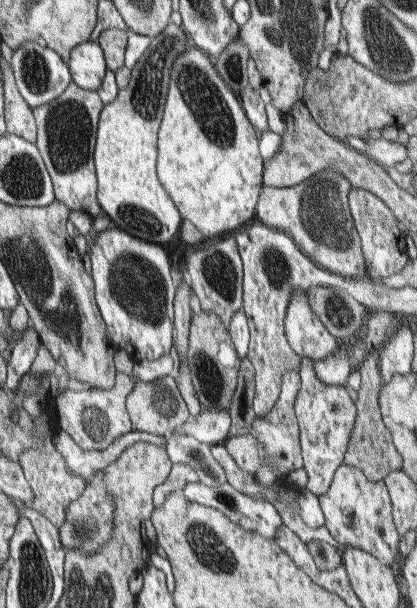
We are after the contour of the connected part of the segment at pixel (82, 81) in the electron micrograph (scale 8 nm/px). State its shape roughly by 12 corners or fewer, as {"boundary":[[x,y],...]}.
{"boundary":[[97,41],[74,46],[72,82],[97,91],[107,72]]}

